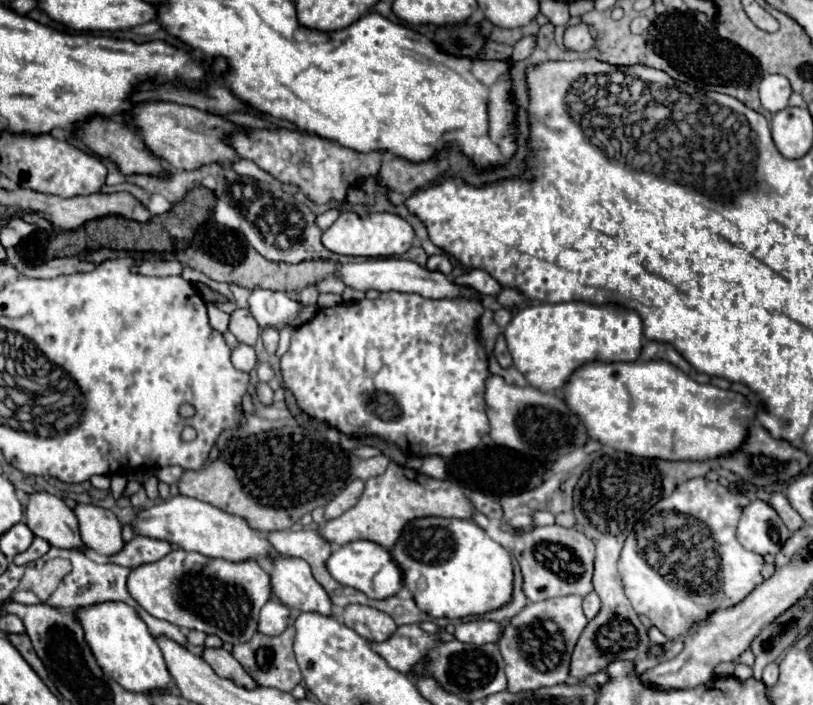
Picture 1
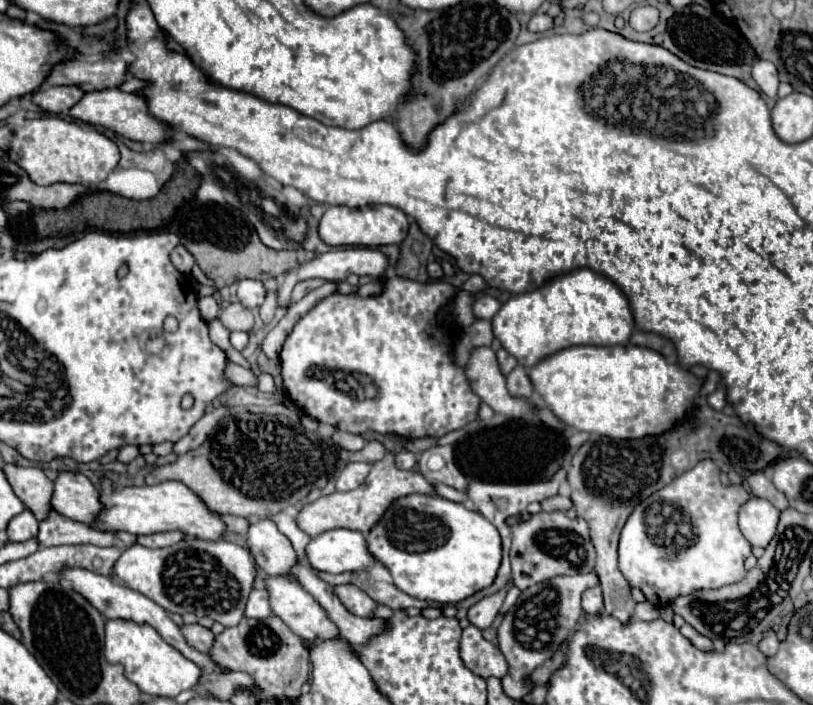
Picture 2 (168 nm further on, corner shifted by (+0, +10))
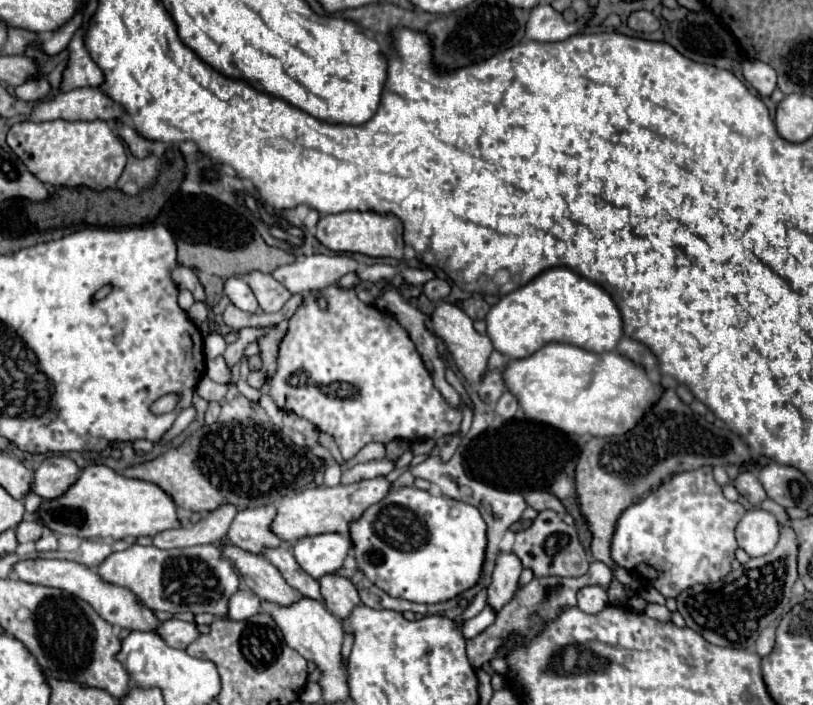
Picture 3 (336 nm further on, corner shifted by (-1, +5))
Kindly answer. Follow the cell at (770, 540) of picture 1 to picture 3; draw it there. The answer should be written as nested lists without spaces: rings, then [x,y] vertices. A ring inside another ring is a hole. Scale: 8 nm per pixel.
[[[753,508],[745,512],[741,522],[737,524],[737,542],[751,558],[765,556],[773,550],[779,538],[777,518],[771,512]]]

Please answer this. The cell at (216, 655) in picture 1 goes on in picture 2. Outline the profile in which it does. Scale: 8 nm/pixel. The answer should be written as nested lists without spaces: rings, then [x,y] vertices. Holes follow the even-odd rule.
[[[184,625],[182,633],[184,633],[186,641],[194,649],[198,649],[202,653],[206,653],[208,649],[212,649],[212,641],[216,641],[216,635],[210,629],[202,627],[202,625]]]

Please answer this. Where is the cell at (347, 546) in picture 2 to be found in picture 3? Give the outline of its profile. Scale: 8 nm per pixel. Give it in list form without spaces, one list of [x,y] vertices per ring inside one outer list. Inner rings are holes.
[[[317,534],[301,538],[293,546],[297,564],[315,580],[325,574],[333,574],[343,566],[345,556],[351,550],[349,536],[343,534]]]

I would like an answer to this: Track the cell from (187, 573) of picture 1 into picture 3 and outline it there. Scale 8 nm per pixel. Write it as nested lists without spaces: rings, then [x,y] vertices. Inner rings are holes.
[[[133,544],[125,550],[109,554],[109,558],[105,558],[95,572],[103,582],[131,590],[139,604],[151,610],[165,610],[169,614],[209,612],[227,618],[227,602],[239,588],[239,578],[233,566],[227,560],[221,560],[219,548],[215,544],[175,550]]]

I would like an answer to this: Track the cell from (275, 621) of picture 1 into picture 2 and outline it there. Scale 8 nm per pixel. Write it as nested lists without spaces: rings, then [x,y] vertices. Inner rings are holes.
[[[254,589],[250,593],[250,599],[246,603],[244,615],[246,617],[254,617],[254,619],[264,619],[264,617],[272,615],[270,601],[268,601],[268,591],[266,589]]]

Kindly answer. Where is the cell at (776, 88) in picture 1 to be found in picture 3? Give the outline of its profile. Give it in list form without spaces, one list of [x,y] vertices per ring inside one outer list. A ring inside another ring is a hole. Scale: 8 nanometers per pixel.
[[[745,60],[741,64],[745,80],[761,94],[761,96],[771,96],[771,92],[777,88],[777,74],[775,70],[761,62],[761,60]]]

